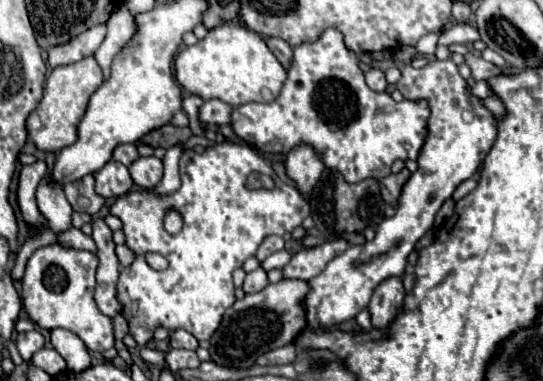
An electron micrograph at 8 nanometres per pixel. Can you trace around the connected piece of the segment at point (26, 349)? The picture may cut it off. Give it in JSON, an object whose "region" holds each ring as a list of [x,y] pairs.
{"region":[[[32,330],[32,332],[26,332],[26,334],[18,334],[16,338],[16,346],[18,346],[18,352],[20,356],[28,362],[38,350],[44,348],[44,342],[46,338],[38,332],[38,330]]]}

